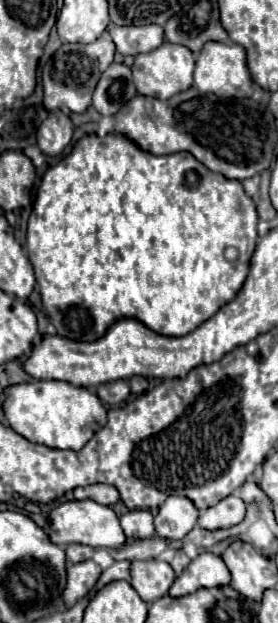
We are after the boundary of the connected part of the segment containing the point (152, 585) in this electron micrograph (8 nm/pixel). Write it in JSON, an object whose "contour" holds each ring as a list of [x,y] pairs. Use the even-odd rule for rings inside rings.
{"contour":[[[133,560],[131,562],[131,586],[143,602],[155,602],[163,598],[173,580],[173,568],[163,560]]]}

